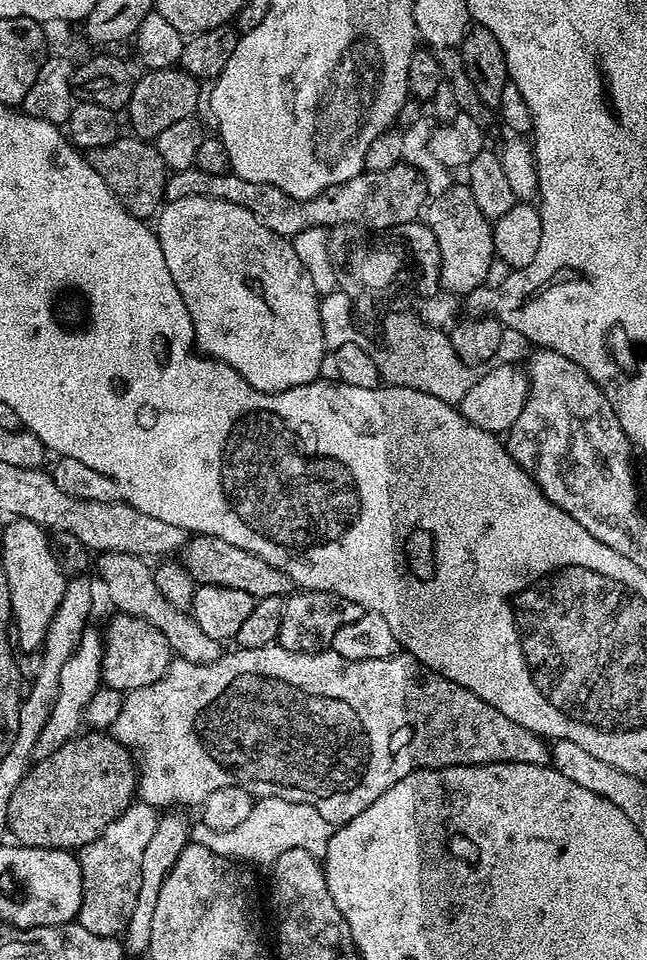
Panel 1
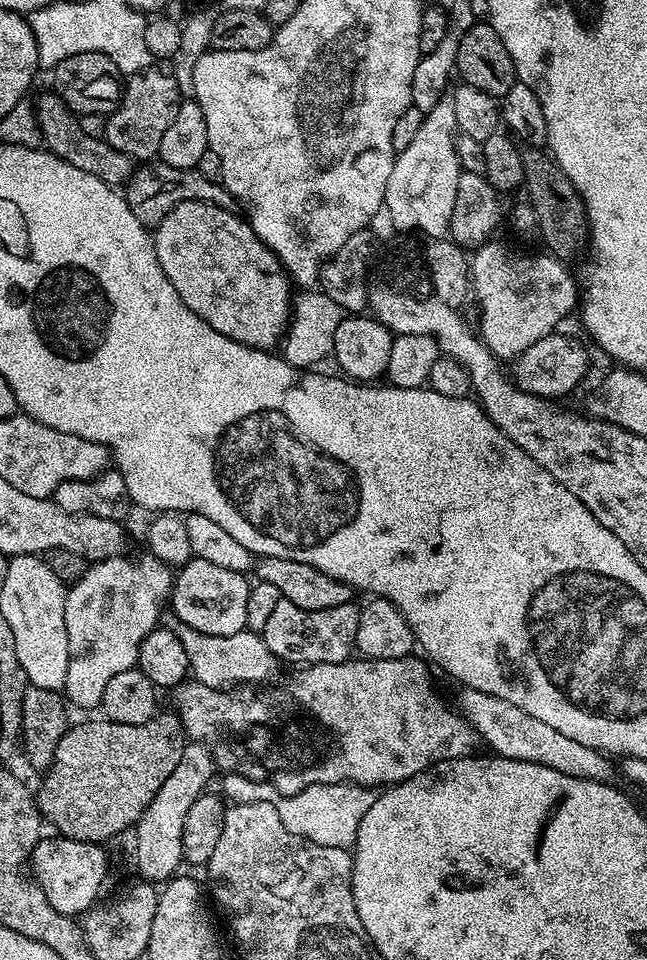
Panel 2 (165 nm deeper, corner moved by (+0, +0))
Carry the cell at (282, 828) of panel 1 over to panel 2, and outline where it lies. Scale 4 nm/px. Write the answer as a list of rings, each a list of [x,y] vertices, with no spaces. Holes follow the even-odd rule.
[[[231,774],[225,775],[223,779],[219,791],[232,804],[274,801],[278,818],[283,820],[284,825],[318,846],[351,849],[356,843],[358,826],[362,818],[366,818],[366,810],[370,810],[374,799],[373,789],[366,788],[363,784],[315,784],[304,792],[286,796],[278,795],[276,789],[263,780],[251,780]]]

